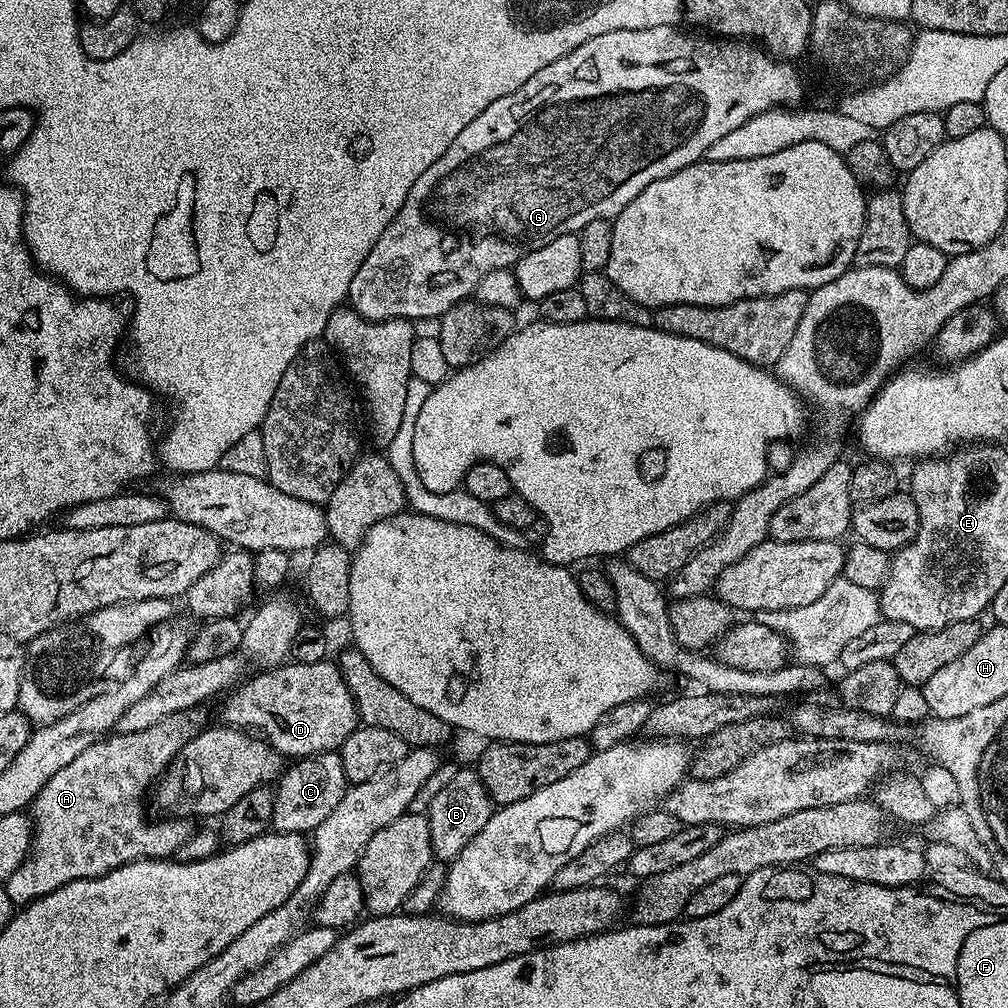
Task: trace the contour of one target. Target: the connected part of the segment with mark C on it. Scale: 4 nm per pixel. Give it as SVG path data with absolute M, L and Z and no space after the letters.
M339 751L323 752L321 756L305 756L293 764L296 764L293 768L283 769L275 785L271 827L312 834L318 826L322 826L322 822L326 822L326 818L330 818L330 813L348 792L350 785L346 770L342 766Z

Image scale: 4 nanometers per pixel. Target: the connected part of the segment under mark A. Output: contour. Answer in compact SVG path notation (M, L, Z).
M193 710L190 712L170 714L170 718L162 718L162 722L150 726L150 730L121 732L119 734L109 735L107 738L99 740L98 743L91 744L86 750L82 750L82 754L78 754L78 758L74 758L74 762L62 766L62 770L58 770L58 774L54 774L54 778L50 778L50 782L46 782L46 786L42 786L42 790L37 794L36 799L33 800L30 805L30 819L34 831L29 854L18 866L18 870L14 870L14 874L10 874L6 885L8 896L11 898L13 905L23 906L25 904L33 904L38 898L42 898L46 894L50 894L54 890L58 890L70 882L98 878L102 874L106 874L118 866L129 864L135 860L163 860L176 853L178 846L182 846L182 842L186 842L189 836L192 835L194 831L193 825L188 825L191 823L184 818L160 818L164 820L156 821L147 820L147 818L144 817L144 795L146 795L147 792L149 795L153 785L168 771L169 766L172 765L172 761L176 759L177 754L184 749L184 743L188 740L193 740L205 727L206 721L204 721L202 713L203 711Z

